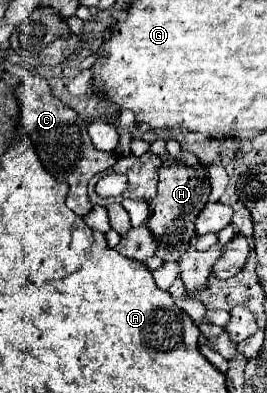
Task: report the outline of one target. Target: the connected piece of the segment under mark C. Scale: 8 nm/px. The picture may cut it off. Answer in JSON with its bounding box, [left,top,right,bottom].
[17,75,117,217]

